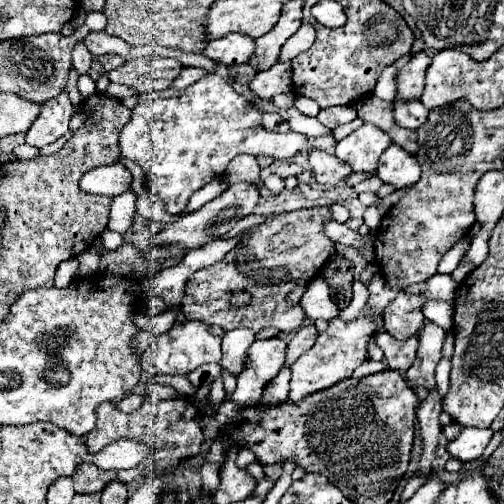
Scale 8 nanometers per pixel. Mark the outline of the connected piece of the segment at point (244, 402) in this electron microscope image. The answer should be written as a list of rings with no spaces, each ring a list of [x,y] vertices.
[[[281,338],[255,340],[249,348],[247,368],[237,378],[233,400],[241,406],[255,406],[261,400],[263,388],[279,374],[285,364],[287,344]]]

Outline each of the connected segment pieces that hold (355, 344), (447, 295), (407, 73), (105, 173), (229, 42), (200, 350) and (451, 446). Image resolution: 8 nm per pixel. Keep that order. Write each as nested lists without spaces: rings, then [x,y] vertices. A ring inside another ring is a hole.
[[[361,312],[359,318],[349,320],[349,322],[333,318],[329,322],[327,330],[319,334],[315,346],[309,352],[305,352],[303,356],[299,356],[299,360],[291,366],[293,374],[291,374],[291,392],[289,392],[287,402],[297,404],[305,396],[315,394],[325,388],[331,388],[337,382],[349,378],[353,374],[353,370],[369,358],[367,344],[369,344],[371,334],[375,334],[375,330],[377,330],[377,322],[371,316],[371,312]]]
[[[435,274],[427,280],[427,292],[443,292],[443,300],[453,300],[457,282],[449,274]]]
[[[421,50],[413,54],[409,64],[405,64],[399,70],[399,84],[397,84],[397,96],[401,100],[413,100],[423,94],[425,88],[425,72],[431,64],[431,50]]]
[[[115,162],[113,166],[101,166],[95,170],[89,170],[81,182],[81,190],[87,194],[105,194],[105,196],[117,196],[131,188],[131,172]]]
[[[227,34],[219,40],[211,40],[203,54],[219,64],[233,66],[233,64],[245,64],[249,56],[255,50],[255,40],[245,34]]]
[[[183,322],[183,324],[173,324],[171,330],[167,330],[165,334],[157,336],[153,342],[153,364],[157,368],[159,374],[171,374],[171,376],[187,376],[189,372],[193,372],[195,368],[209,364],[209,362],[219,362],[221,358],[221,338],[213,336],[209,332],[207,324],[199,324],[199,322]]]
[[[463,428],[457,438],[453,438],[447,444],[447,452],[451,458],[459,462],[471,462],[477,460],[483,452],[489,440],[493,438],[493,430],[481,430],[481,428]]]

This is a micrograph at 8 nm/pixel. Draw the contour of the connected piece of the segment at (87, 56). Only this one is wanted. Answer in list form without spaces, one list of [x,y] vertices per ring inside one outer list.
[[[79,42],[79,44],[73,48],[73,66],[75,66],[75,70],[79,72],[79,76],[83,76],[83,74],[89,72],[91,62],[93,62],[91,52],[85,48],[83,42]]]

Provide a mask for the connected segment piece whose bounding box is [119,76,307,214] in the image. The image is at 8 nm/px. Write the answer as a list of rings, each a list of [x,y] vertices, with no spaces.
[[[205,76],[171,98],[139,100],[119,138],[121,156],[143,166],[147,189],[155,190],[169,214],[181,214],[189,198],[215,176],[221,178],[235,156],[265,154],[287,160],[307,144],[307,138],[297,132],[267,132],[259,118],[261,114],[225,78]]]

